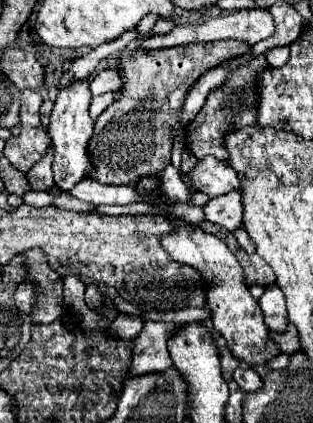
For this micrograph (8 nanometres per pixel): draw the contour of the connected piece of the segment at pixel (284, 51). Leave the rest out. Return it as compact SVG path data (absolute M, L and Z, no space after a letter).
M277 46L265 52L265 60L269 62L269 66L279 68L289 60L289 46Z

